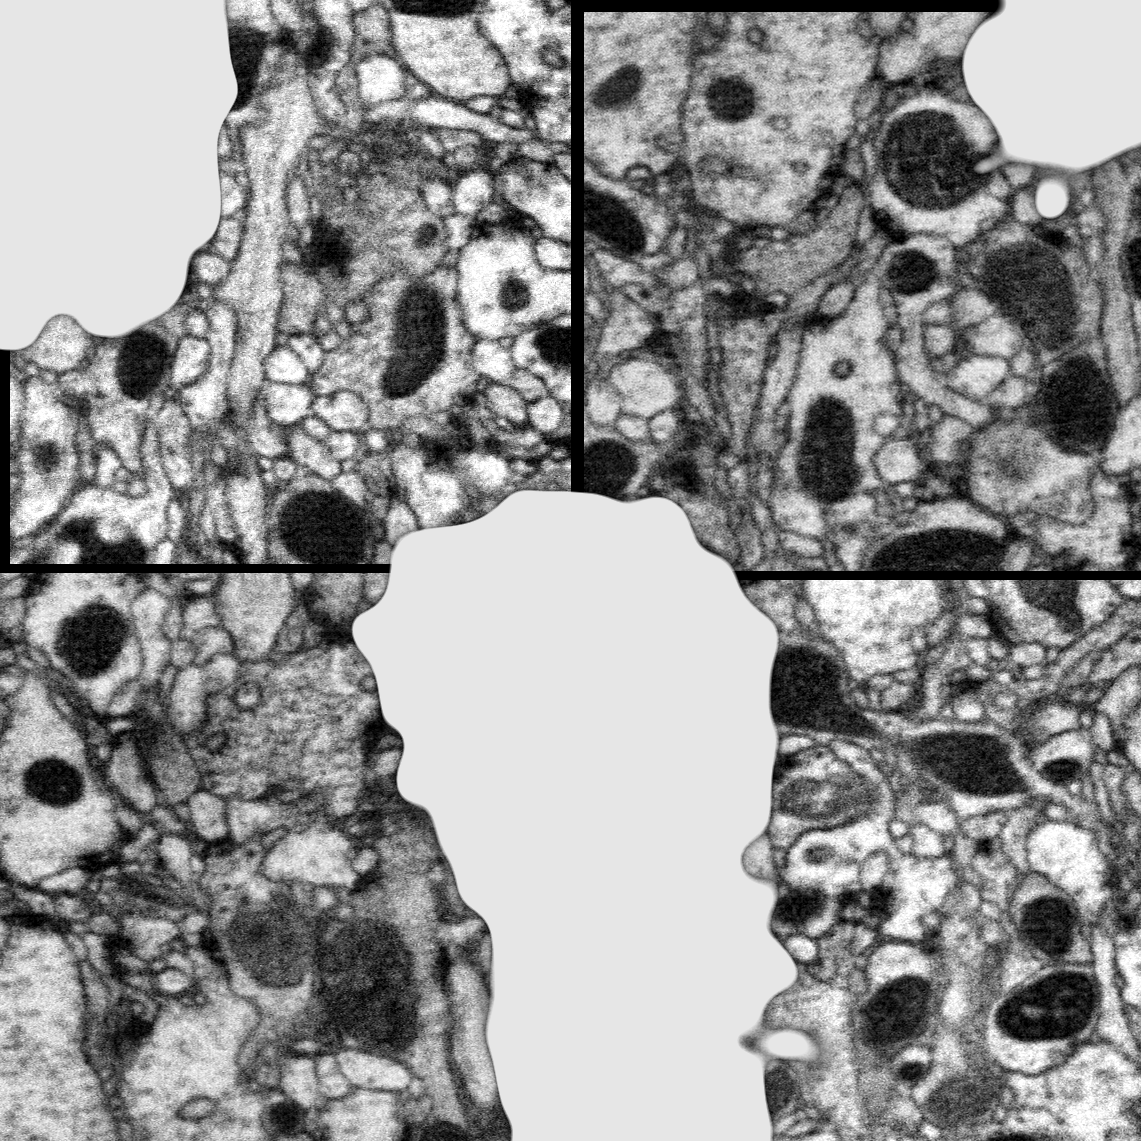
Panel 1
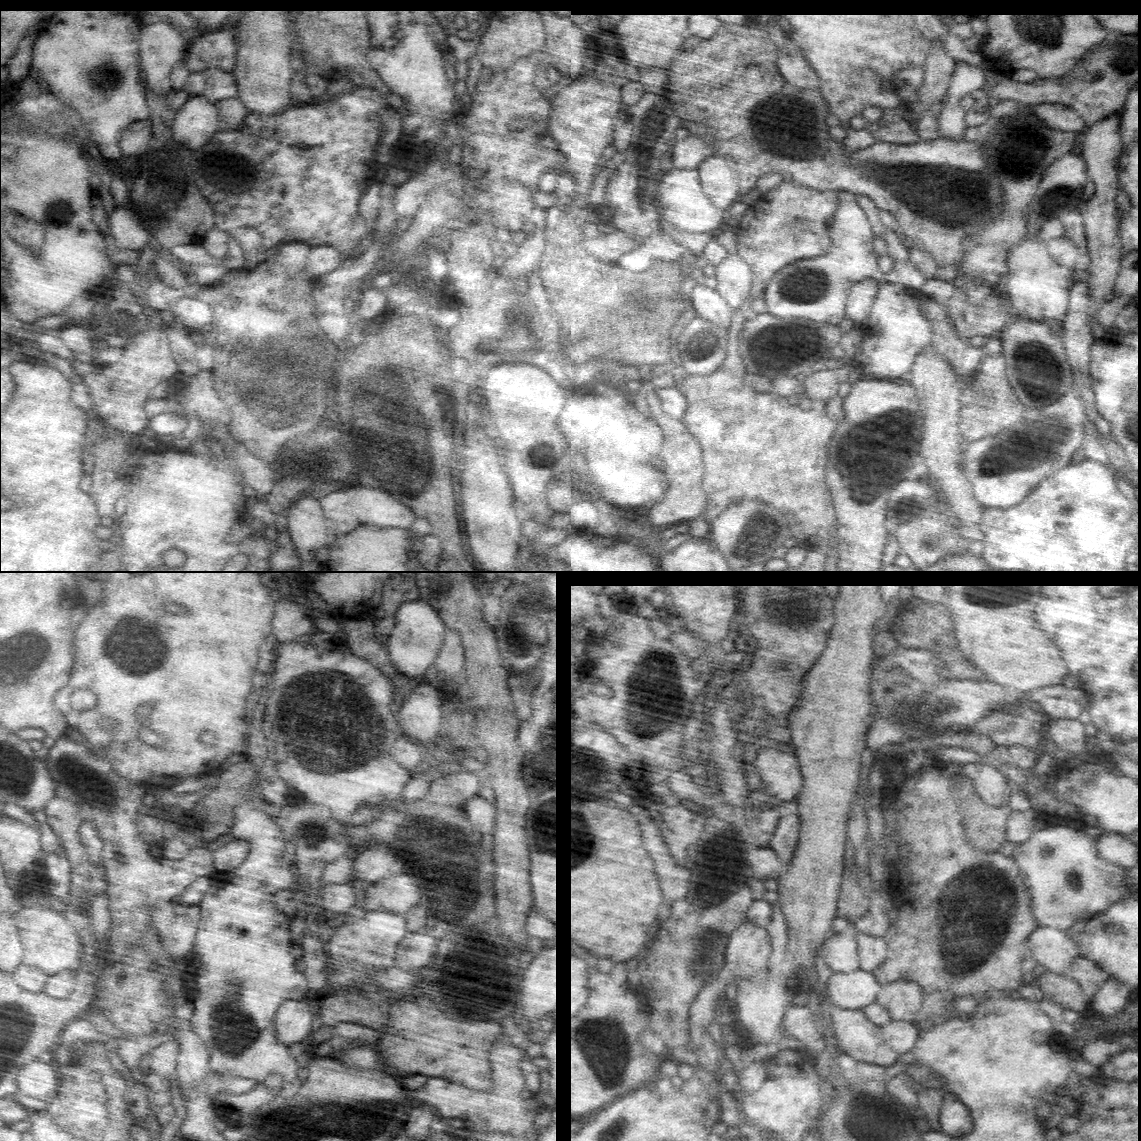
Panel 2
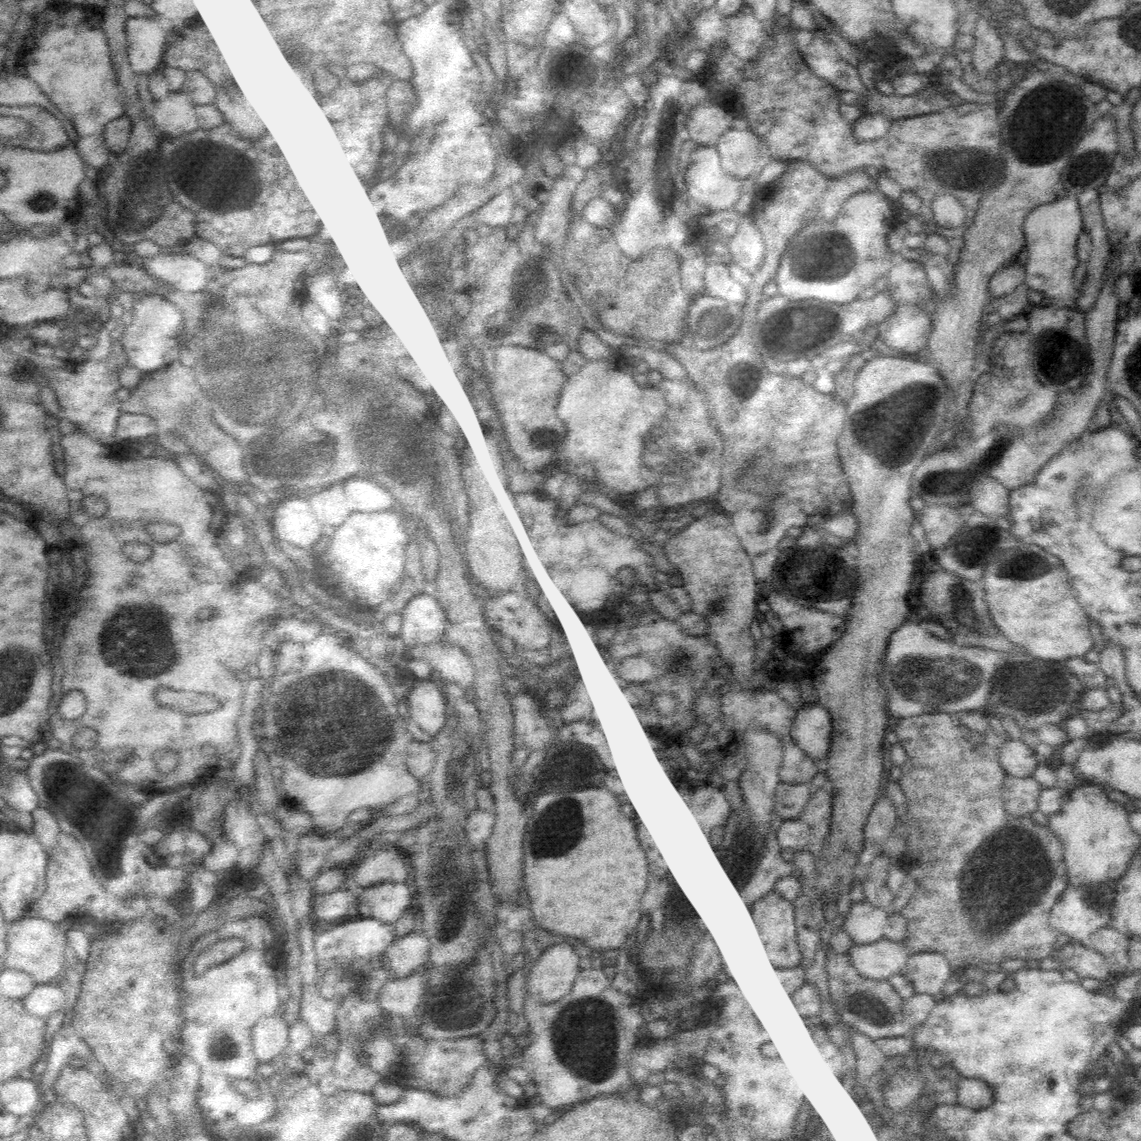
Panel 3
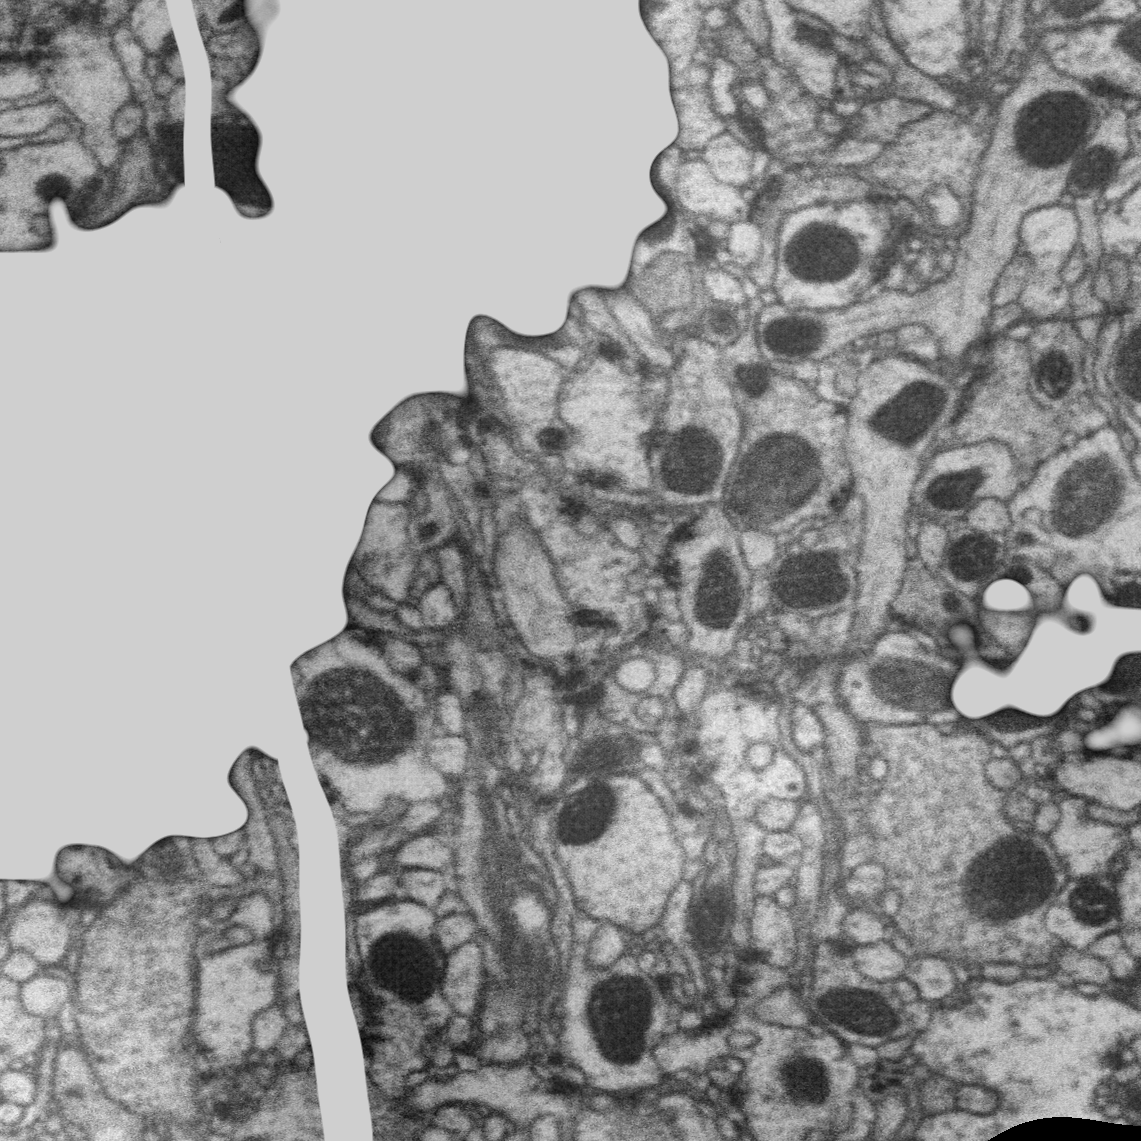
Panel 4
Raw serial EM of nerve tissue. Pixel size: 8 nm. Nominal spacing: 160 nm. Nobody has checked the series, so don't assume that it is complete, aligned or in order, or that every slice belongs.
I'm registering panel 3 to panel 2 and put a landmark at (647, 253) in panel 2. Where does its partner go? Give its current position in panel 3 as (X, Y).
(666, 230)

